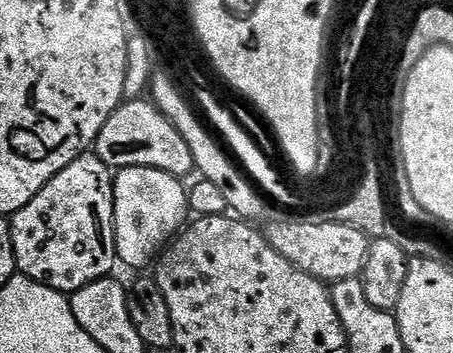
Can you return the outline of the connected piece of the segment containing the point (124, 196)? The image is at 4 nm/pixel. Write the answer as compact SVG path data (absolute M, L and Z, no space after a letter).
M120 168L117 169L114 176L114 237L116 238L116 250L118 251L118 260L126 263L130 268L142 268L145 264L153 265L156 257L169 245L170 241L179 235L180 229L187 223L188 207L187 207L188 188L179 177L168 174L164 170L156 170L155 168Z

